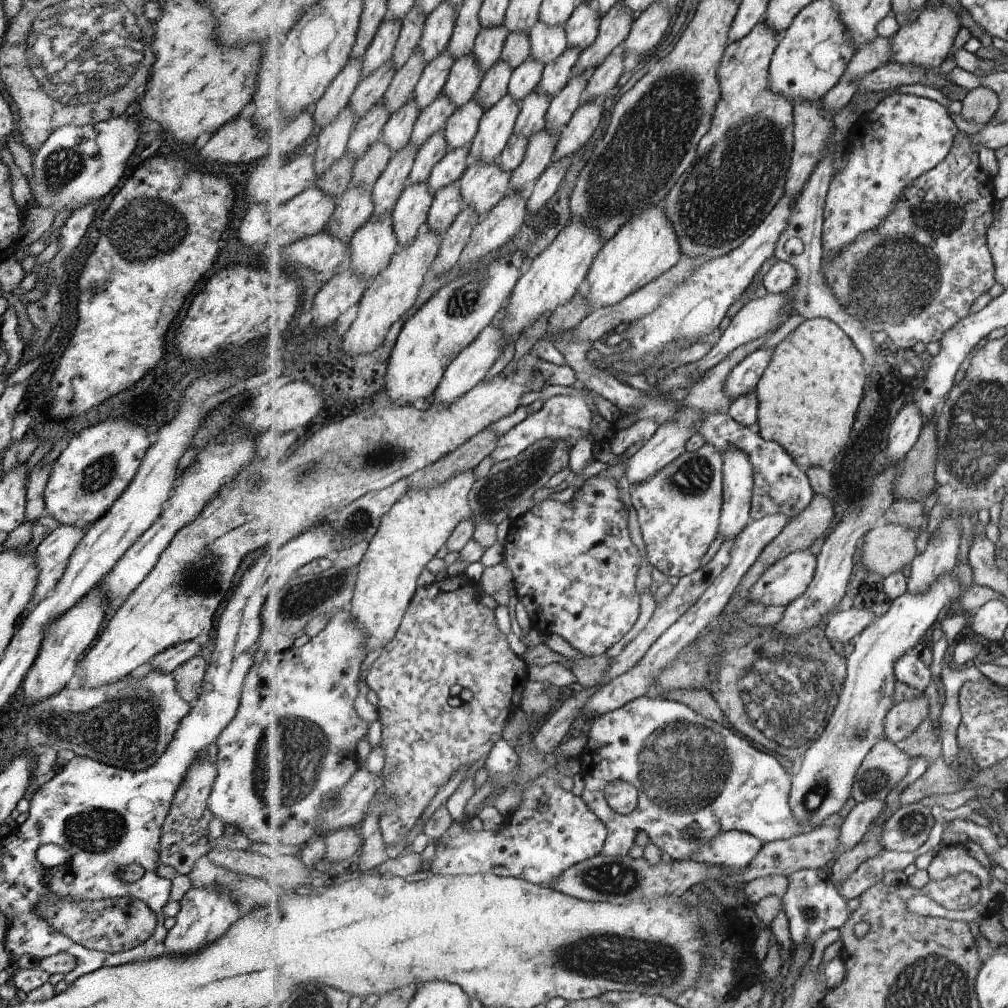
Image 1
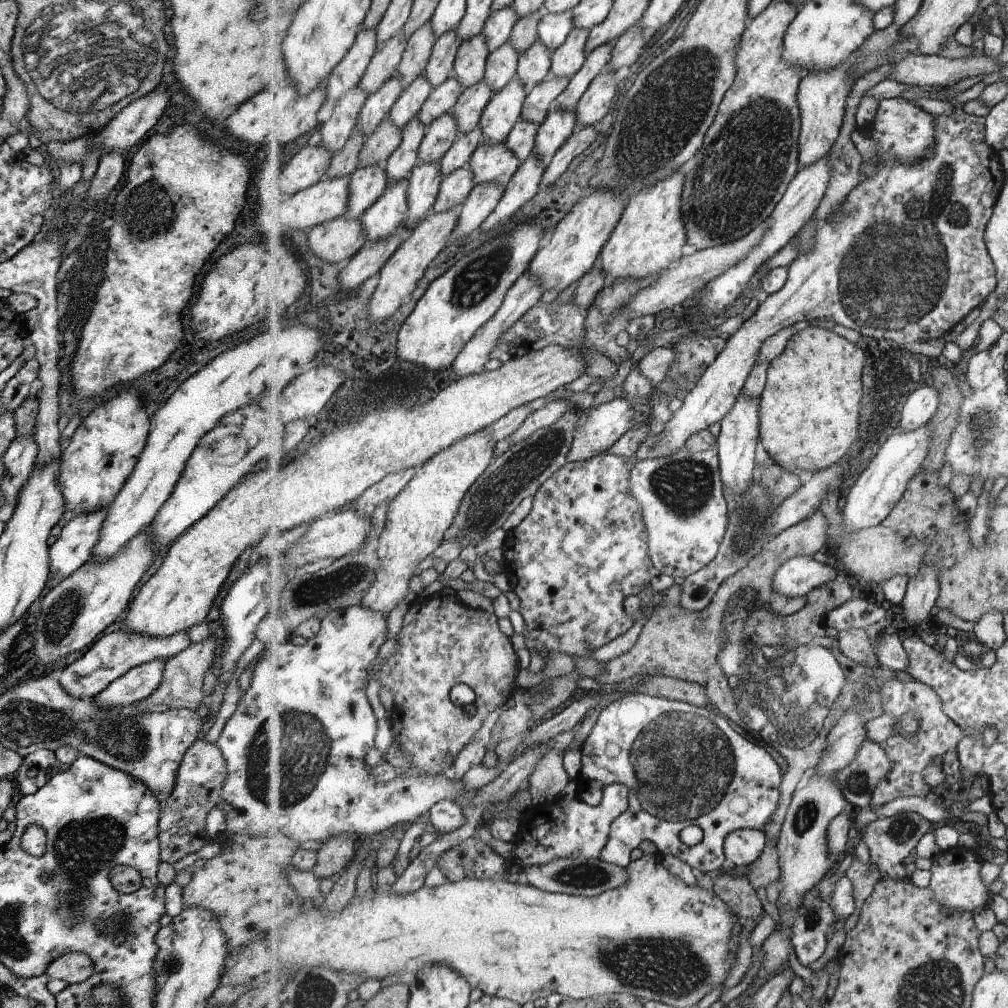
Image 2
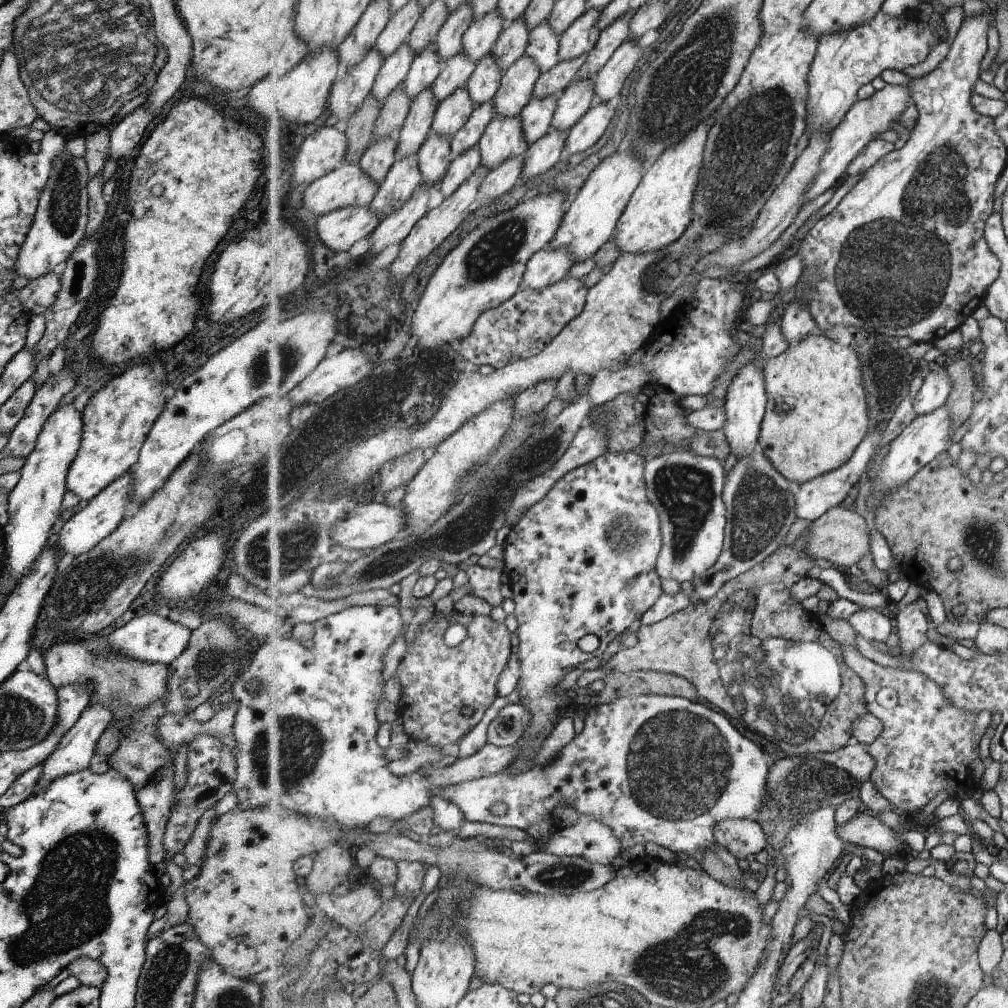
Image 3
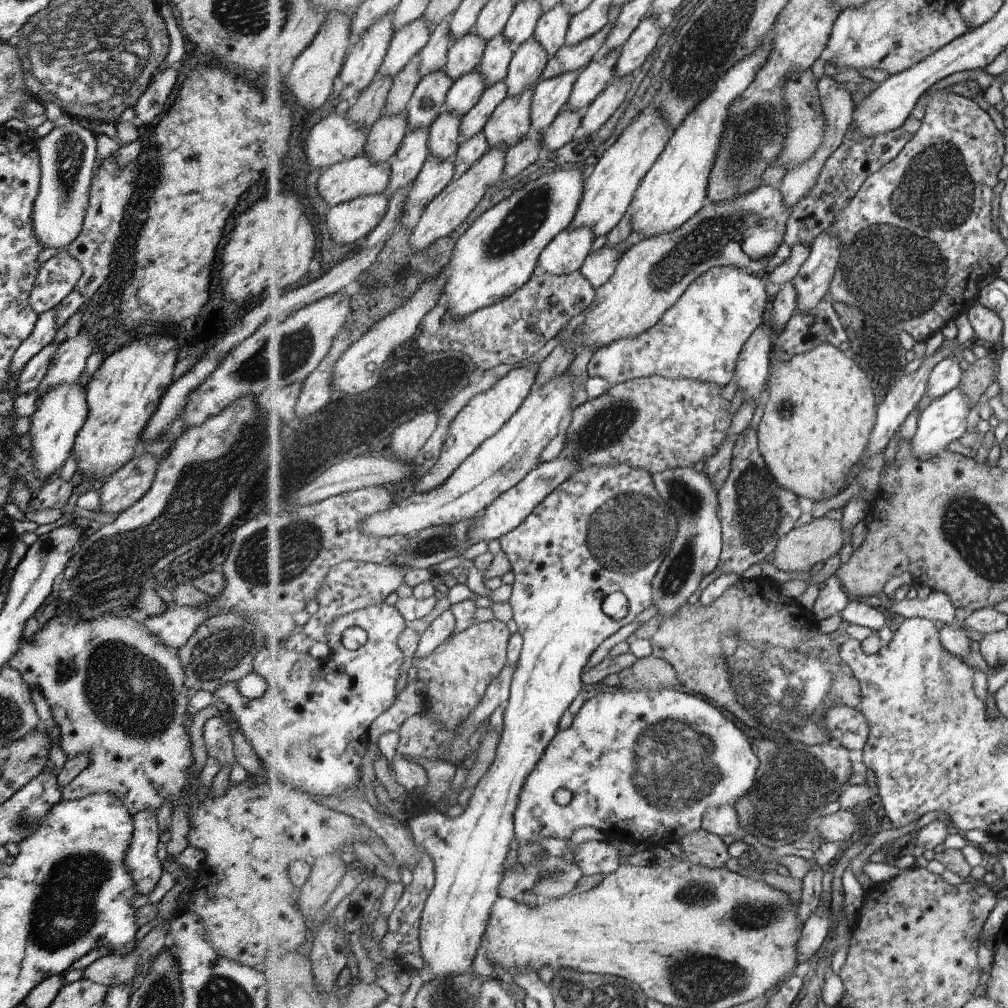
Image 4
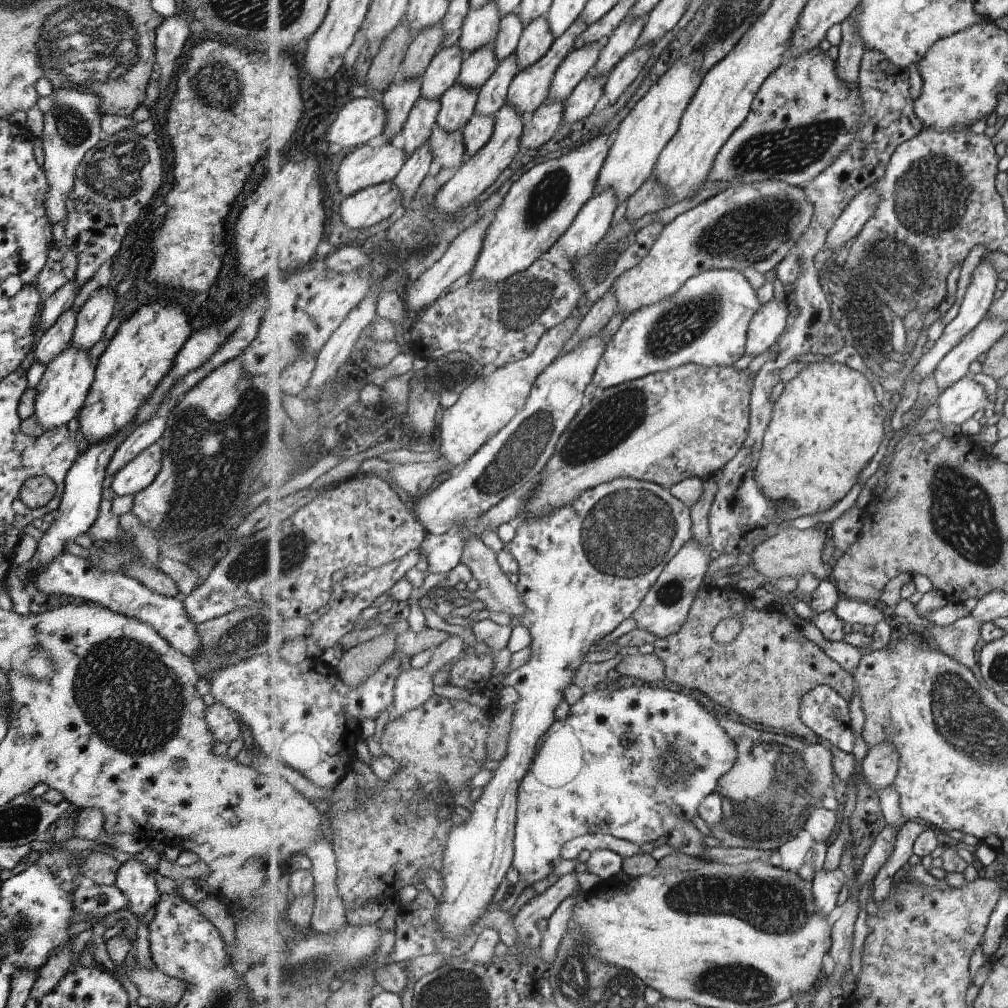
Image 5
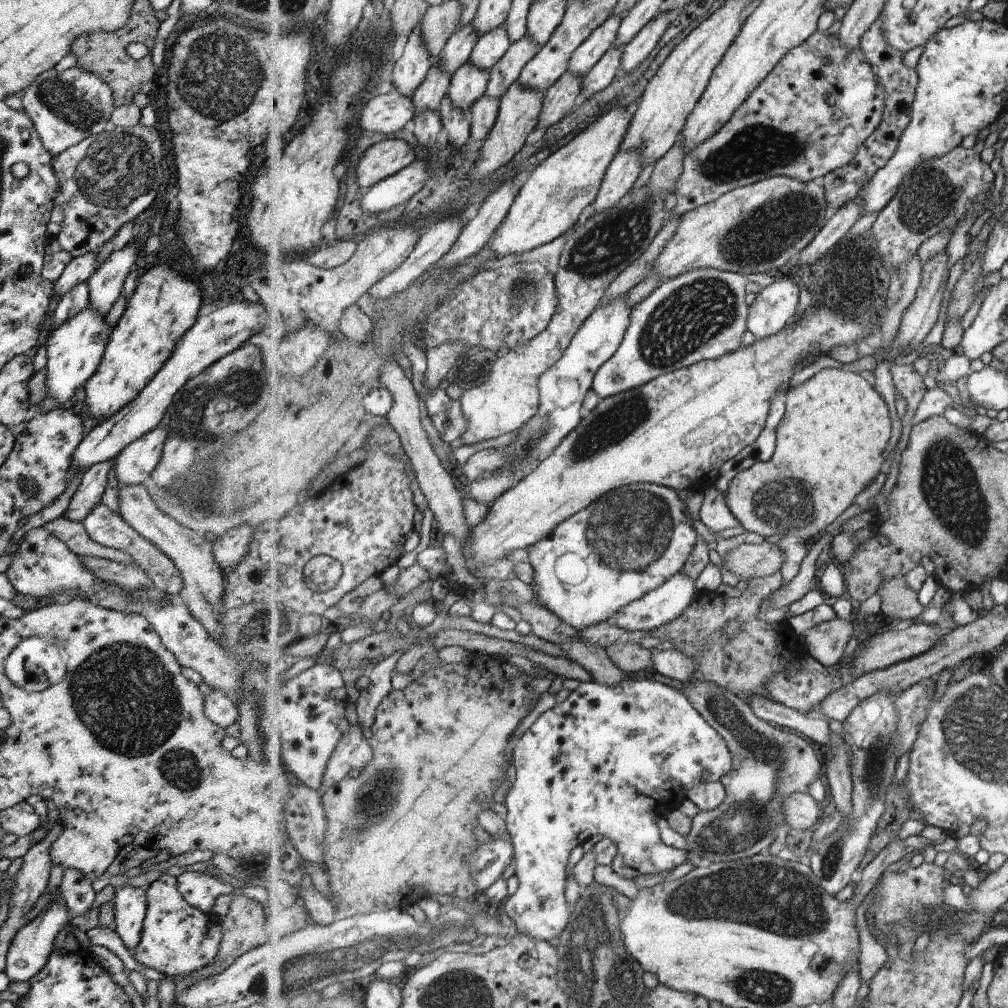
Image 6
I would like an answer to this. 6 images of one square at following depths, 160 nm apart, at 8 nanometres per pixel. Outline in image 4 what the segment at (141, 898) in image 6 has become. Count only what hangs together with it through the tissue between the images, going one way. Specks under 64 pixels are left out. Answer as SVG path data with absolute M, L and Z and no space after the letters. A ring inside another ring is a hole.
M141 811L131 817L132 837L125 851L124 867L133 881L134 891L139 895L149 894L162 871L155 857L159 840L155 813Z

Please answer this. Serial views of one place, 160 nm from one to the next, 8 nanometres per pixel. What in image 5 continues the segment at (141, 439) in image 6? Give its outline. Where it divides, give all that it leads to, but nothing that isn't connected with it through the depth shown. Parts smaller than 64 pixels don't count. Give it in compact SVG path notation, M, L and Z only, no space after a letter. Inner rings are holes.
M151 443L124 464L107 480L115 497L134 495L149 485L159 472L162 454L160 443Z

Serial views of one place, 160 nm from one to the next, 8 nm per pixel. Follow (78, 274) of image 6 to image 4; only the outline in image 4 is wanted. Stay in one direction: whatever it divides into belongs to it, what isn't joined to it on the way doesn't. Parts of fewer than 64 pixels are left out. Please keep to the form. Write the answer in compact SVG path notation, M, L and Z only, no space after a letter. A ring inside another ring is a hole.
M56 306L37 316L31 334L15 349L9 363L10 376L23 365L43 346L51 343L56 332Z

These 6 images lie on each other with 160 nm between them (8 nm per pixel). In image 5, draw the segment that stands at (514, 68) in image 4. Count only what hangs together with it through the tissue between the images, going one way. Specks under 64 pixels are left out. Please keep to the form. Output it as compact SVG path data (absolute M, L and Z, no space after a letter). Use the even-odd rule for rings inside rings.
M548 15L532 20L525 28L521 37L517 56L521 70L541 60L553 43L556 36L550 25Z

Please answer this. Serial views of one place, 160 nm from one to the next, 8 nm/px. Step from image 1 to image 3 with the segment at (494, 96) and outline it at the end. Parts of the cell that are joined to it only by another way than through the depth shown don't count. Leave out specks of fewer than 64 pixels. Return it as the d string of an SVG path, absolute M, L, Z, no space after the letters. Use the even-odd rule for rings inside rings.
M523 14L501 33L495 43L493 54L504 70L512 67L526 53L530 41L530 31Z

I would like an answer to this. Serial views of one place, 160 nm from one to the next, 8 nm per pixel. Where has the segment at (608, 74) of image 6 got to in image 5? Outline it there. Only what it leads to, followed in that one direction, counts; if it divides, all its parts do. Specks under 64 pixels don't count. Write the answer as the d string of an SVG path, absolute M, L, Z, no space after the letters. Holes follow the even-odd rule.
M589 73L564 102L564 120L567 123L579 122L585 116L593 114L597 103L604 95L607 76L596 77Z

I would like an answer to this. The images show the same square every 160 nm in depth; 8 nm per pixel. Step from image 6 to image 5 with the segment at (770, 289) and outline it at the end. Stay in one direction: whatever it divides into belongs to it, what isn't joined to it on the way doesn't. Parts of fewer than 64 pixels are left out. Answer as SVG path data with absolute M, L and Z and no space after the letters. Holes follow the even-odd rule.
M772 298L756 312L748 330L746 352L752 358L767 352L777 340L780 340L788 327L787 316L792 306L785 300ZM780 336L780 337L779 337Z

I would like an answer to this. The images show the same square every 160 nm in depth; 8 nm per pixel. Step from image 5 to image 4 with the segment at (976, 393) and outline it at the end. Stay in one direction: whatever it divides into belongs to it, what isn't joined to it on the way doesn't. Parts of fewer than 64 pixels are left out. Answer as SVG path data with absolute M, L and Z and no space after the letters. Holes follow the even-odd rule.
M961 386L933 400L917 420L917 432L911 440L914 456L936 455L949 442L961 438L967 432L971 407L970 396Z

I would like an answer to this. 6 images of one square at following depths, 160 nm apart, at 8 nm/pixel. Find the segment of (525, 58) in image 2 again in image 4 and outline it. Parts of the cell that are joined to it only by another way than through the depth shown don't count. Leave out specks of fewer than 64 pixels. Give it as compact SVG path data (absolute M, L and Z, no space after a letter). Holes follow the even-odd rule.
M561 2L547 11L538 22L534 36L546 48L551 58L566 44L573 17L572 8Z

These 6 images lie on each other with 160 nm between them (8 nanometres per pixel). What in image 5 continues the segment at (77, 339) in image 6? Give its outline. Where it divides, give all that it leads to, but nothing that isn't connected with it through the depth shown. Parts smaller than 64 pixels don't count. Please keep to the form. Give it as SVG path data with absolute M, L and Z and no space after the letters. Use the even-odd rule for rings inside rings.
M67 345L45 365L45 370L34 388L36 393L33 401L36 422L43 431L66 425L71 418L77 416L78 410L82 407L96 368L87 351L78 349L75 345Z

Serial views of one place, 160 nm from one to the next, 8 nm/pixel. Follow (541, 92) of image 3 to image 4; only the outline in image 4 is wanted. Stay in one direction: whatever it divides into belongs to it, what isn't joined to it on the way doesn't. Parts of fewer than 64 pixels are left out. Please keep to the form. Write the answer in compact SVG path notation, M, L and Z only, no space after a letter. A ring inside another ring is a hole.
M623 6L612 7L609 22L597 34L582 40L579 44L563 45L559 52L548 61L542 78L552 79L563 73L585 68L608 41L611 31L622 13L622 8Z

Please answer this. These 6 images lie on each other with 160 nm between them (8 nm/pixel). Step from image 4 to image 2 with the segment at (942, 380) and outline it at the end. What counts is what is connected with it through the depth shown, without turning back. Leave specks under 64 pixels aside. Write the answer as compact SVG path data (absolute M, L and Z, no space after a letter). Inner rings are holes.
M921 385L908 397L900 419L901 433L908 433L931 422L940 405L940 392L933 385Z

